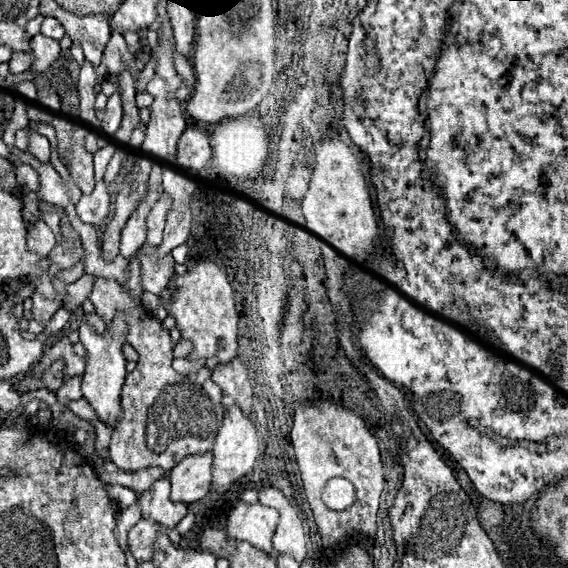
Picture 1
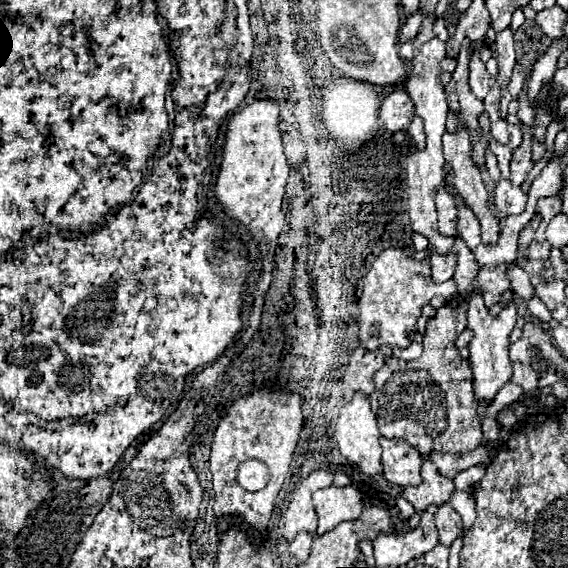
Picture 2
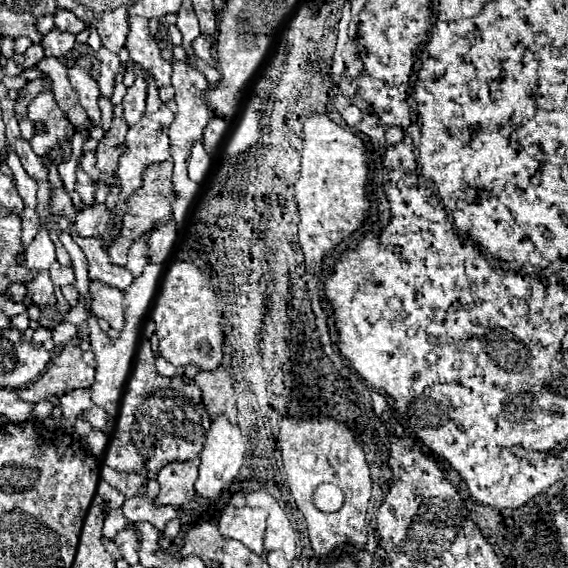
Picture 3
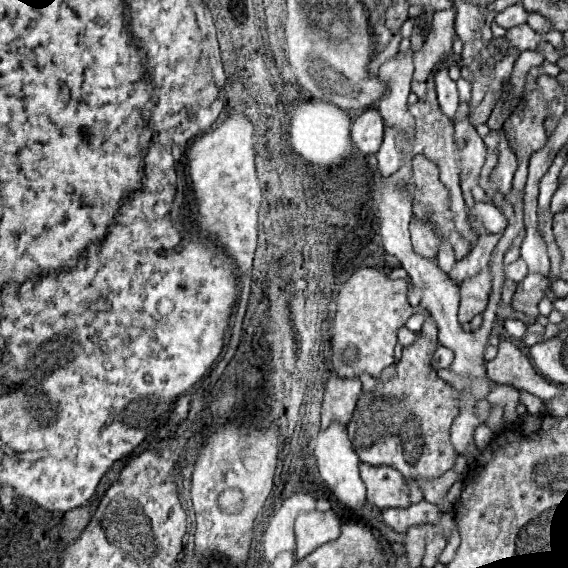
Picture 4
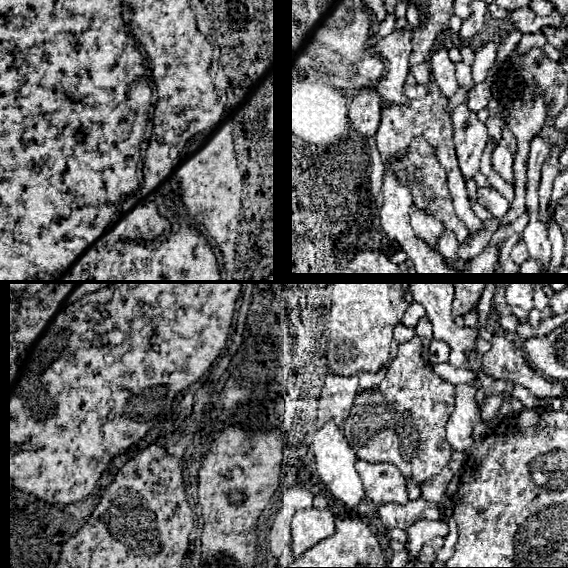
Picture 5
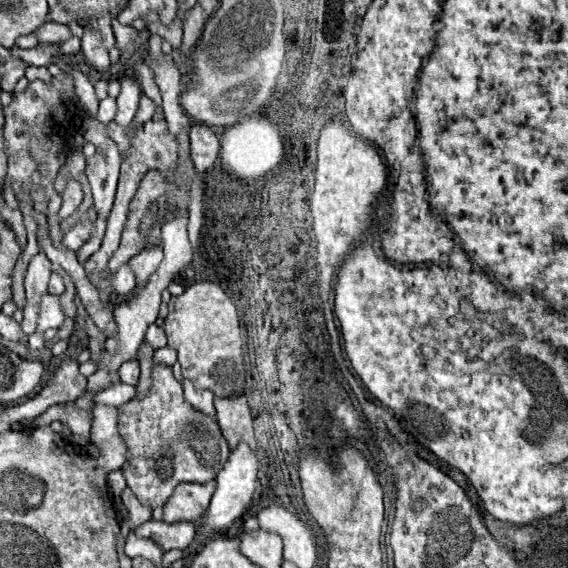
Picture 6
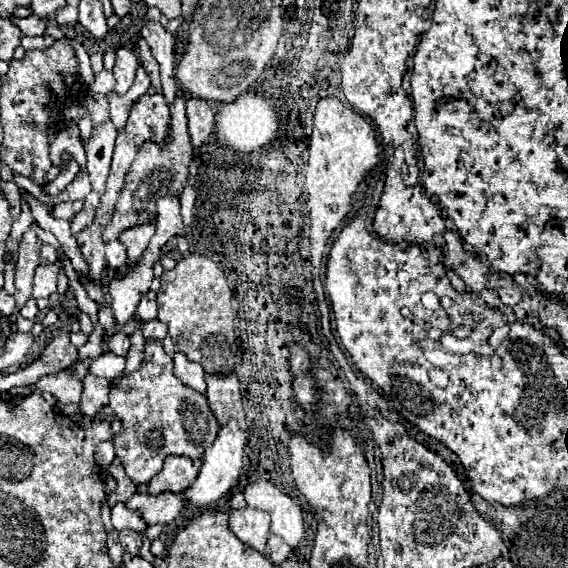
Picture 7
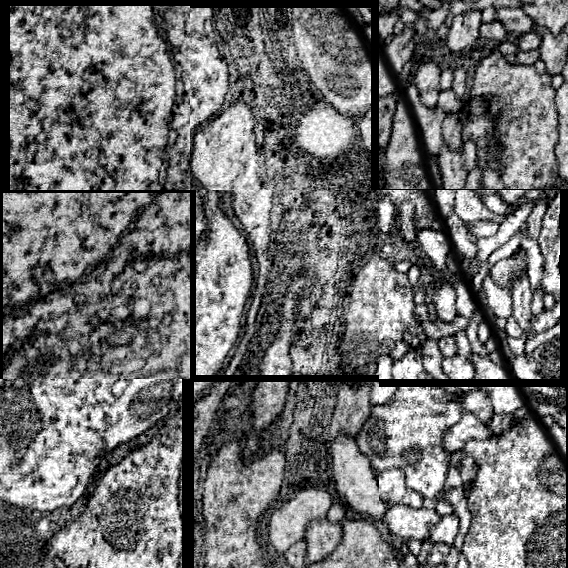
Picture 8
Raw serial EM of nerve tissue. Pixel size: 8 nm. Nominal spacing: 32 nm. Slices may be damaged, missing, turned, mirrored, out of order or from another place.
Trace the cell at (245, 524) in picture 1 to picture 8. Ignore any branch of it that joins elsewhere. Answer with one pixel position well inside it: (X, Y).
(321, 536)

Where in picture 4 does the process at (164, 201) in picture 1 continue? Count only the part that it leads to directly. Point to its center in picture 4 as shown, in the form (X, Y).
(425, 241)

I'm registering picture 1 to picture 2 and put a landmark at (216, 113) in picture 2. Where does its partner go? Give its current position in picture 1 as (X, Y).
(376, 149)

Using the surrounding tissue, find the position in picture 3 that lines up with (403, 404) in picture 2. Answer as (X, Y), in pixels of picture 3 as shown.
(175, 422)

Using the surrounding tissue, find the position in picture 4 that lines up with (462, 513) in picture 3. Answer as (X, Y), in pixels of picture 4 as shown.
(101, 515)

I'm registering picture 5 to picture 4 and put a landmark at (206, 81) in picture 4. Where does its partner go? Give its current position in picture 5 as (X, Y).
(206, 85)

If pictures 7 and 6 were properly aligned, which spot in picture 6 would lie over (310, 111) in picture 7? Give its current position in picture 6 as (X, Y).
(314, 135)

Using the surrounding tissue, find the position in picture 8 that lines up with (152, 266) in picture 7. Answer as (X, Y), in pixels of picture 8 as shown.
(418, 270)

